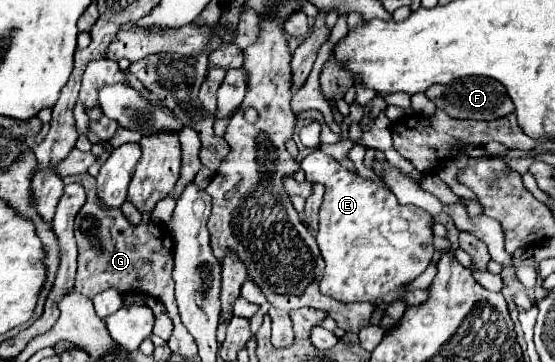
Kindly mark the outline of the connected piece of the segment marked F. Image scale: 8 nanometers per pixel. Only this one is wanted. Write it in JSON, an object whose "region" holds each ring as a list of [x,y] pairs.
{"region":[[[466,77],[466,79],[458,79],[454,83],[448,83],[448,85],[432,85],[432,87],[428,87],[428,91],[424,95],[430,101],[434,101],[434,105],[438,109],[446,111],[454,119],[494,121],[494,119],[500,119],[514,111],[514,103],[506,95],[504,87],[488,77]]]}

